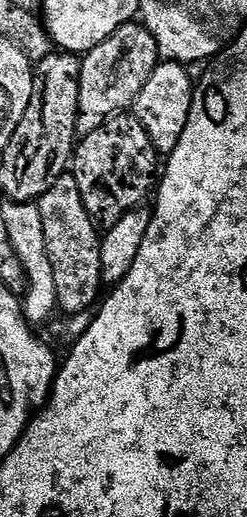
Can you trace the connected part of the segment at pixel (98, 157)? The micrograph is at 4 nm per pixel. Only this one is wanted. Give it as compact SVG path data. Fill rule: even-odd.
M125 112L103 119L94 132L79 139L70 163L70 173L78 184L88 215L97 223L111 224L126 212L143 207L147 198L149 201L158 174L156 161L158 155L146 128L142 128L135 116Z

